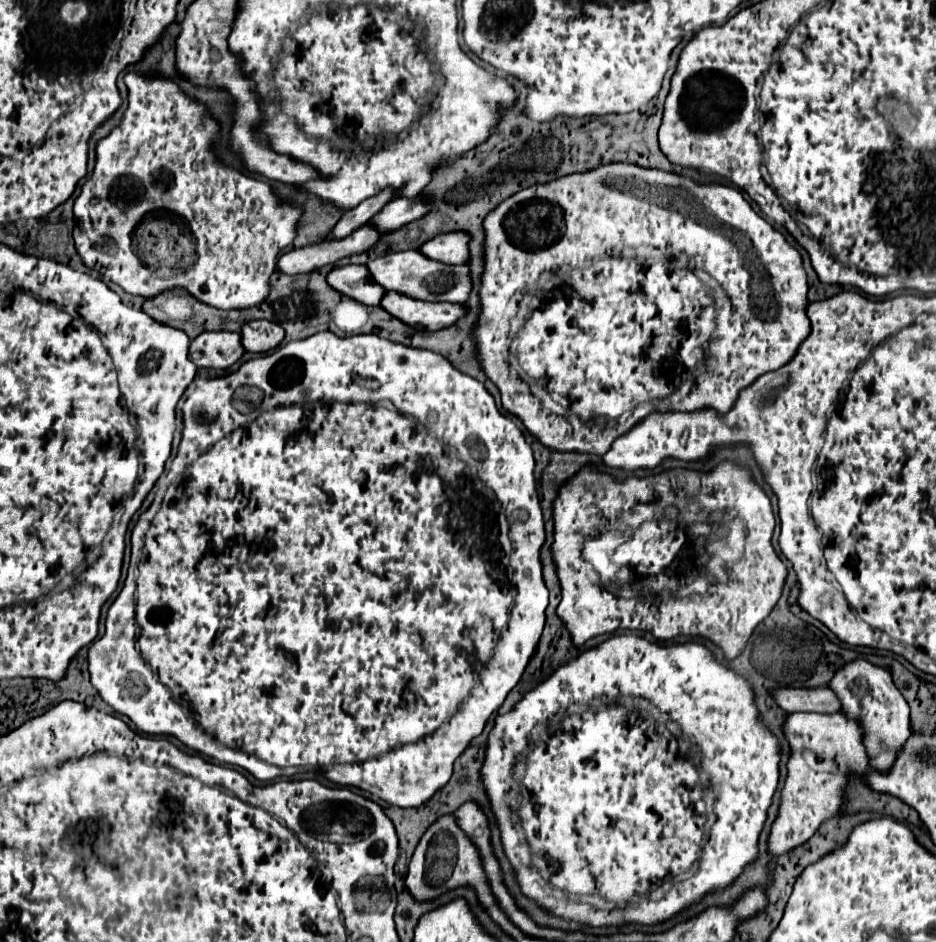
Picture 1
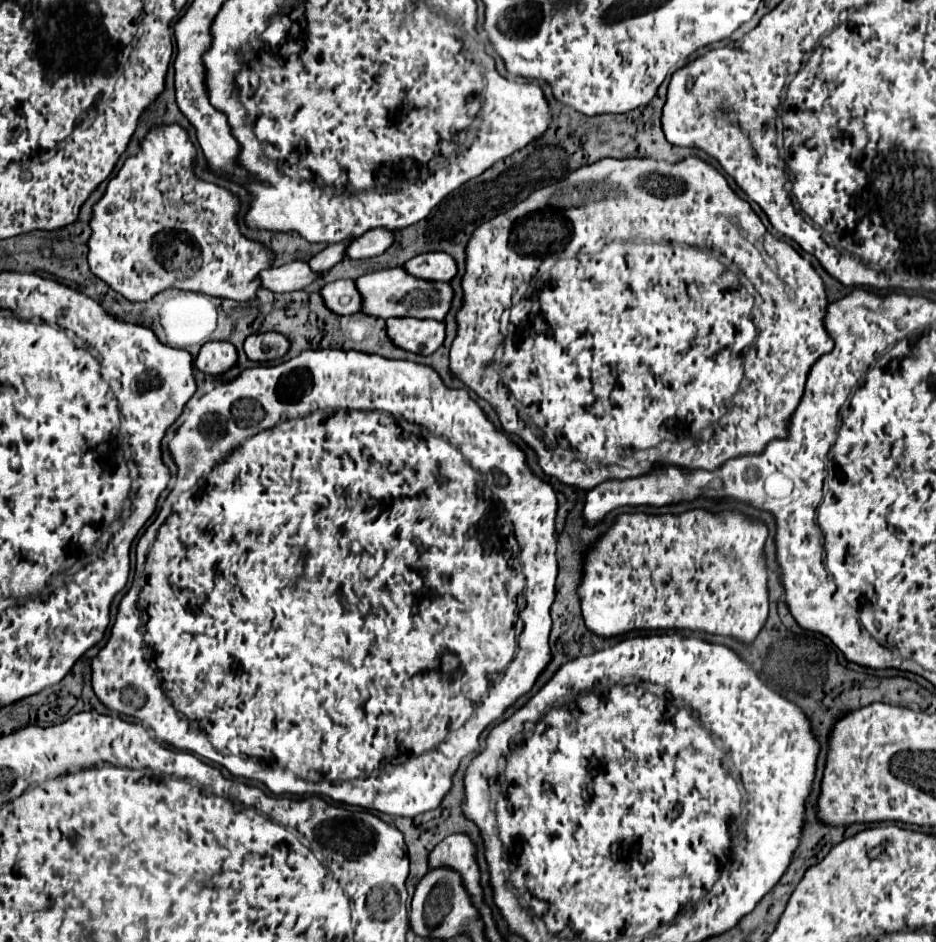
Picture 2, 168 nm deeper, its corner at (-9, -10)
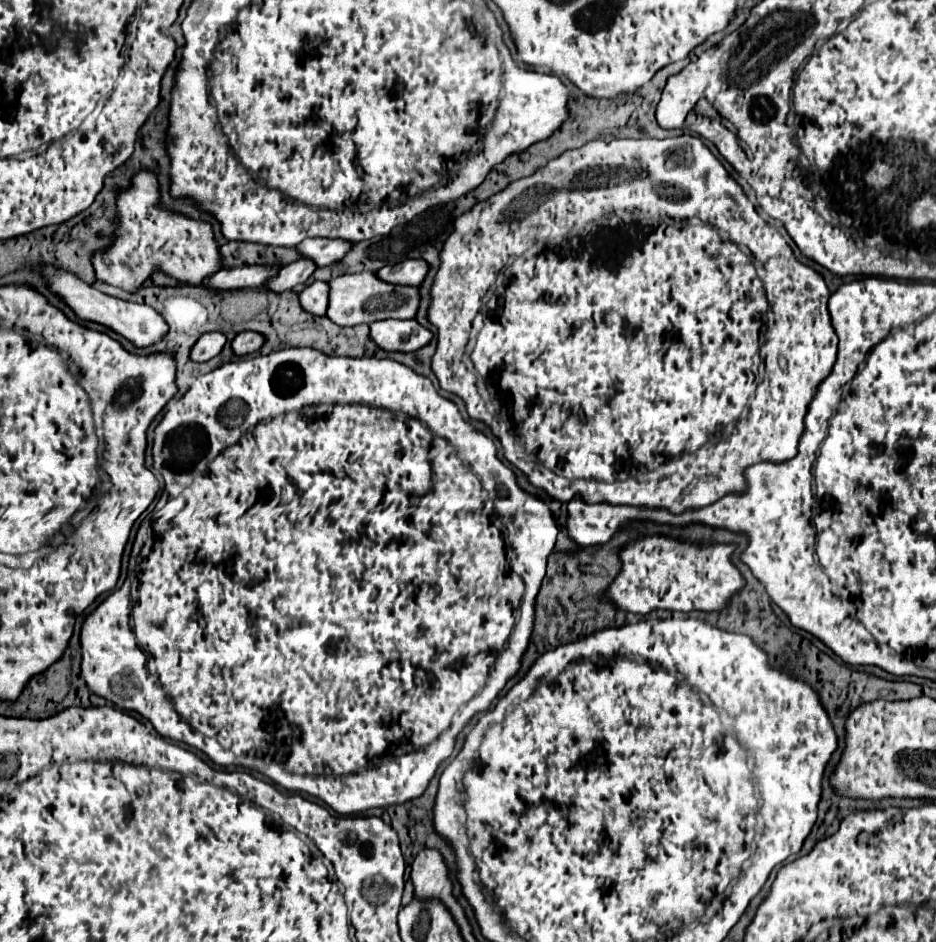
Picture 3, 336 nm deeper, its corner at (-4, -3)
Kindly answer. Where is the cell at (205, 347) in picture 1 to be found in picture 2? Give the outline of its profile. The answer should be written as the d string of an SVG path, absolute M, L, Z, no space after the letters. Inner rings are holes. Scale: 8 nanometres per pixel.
M227 341L205 343L197 355L195 367L209 375L219 375L229 371L237 363L237 351Z

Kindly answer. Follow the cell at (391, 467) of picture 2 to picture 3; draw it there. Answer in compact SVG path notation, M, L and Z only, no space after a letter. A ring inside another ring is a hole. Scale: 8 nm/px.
M286 348L286 350L272 352L268 356L256 356L252 360L230 362L230 364L224 364L224 366L212 370L210 374L200 376L194 382L194 386L182 398L172 400L168 404L168 410L164 412L162 422L154 430L154 452L152 454L154 454L154 472L158 472L162 478L166 478L164 490L166 490L166 494L174 494L174 496L168 498L164 508L154 510L152 530L150 529L150 522L142 522L130 554L129 568L131 573L128 581L125 581L119 589L112 592L112 596L110 596L112 600L102 602L86 618L86 622L82 626L82 634L80 634L82 678L86 680L88 688L94 694L114 702L120 708L134 710L134 712L142 714L144 718L148 718L152 722L154 730L160 736L176 740L176 742L184 742L188 746L194 746L194 748L202 750L210 760L214 760L220 766L242 766L242 768L258 770L260 774L264 774L266 778L270 778L272 782L276 782L278 786L282 786L286 790L306 792L310 796L324 800L338 814L358 814L358 812L366 812L370 808L388 808L388 806L394 806L394 804L404 804L404 802L410 802L414 798L420 798L424 794L424 790L428 788L430 780L434 778L438 766L454 752L456 736L462 732L462 728L470 722L470 718L474 714L486 712L490 708L490 704L496 700L496 696L500 694L500 690L504 690L506 682L520 670L522 656L526 654L528 642L530 642L530 636L532 636L536 594L538 594L540 582L546 574L546 560L554 550L556 534L558 534L556 518L550 512L548 504L542 498L528 494L526 490L522 490L518 486L516 474L502 460L498 460L494 442L488 436L484 436L478 428L474 428L470 420L464 420L458 406L452 400L440 396L438 390L434 388L434 384L426 376L420 376L414 370L410 370L408 366L394 362L390 358L378 360L378 358L328 356L328 354L324 354L316 348ZM316 404L336 404L336 406L316 406ZM302 406L304 406L304 410L300 410ZM276 414L280 414L280 416L276 416ZM256 424L260 424L260 426L256 426ZM248 428L252 428L252 430L248 430ZM244 430L248 430L248 434L244 434L244 438L240 438L240 434ZM236 438L240 438L240 442ZM232 442L236 442L236 444L232 444ZM336 446L344 446L344 450L336 450ZM224 448L228 448L228 450L224 450ZM222 450L224 450L224 454L220 454ZM208 462L210 462L210 466L208 466ZM196 468L200 468L202 470L200 474L204 475L200 477L200 474L196 474ZM184 478L194 478L194 480L186 482ZM184 482L186 482L186 488L182 490ZM178 490L182 490L182 492L176 494ZM172 530L174 530L174 534L172 534ZM151 532L156 532L154 534L156 540L148 542L148 536ZM152 542L156 542L156 544L152 544ZM134 567L136 567L136 570L133 571ZM133 572L134 576L132 576ZM131 590L132 592L130 592ZM484 598L486 598L486 602L484 602ZM160 678L162 678L162 686L160 686ZM174 702L176 702L176 706L174 706Z

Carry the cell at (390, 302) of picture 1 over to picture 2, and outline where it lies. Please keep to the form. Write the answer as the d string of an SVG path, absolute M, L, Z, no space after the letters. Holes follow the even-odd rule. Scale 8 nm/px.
M389 319L387 321L389 339L405 351L431 355L445 339L445 325L439 321L417 321L417 319Z

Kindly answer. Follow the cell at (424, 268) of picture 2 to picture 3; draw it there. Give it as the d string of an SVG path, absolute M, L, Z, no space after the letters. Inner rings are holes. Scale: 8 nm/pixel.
M420 258L418 260L402 260L398 264L380 268L376 274L380 274L378 278L382 278L384 282L394 282L394 284L404 284L404 286L420 286L428 274L428 264L422 262Z

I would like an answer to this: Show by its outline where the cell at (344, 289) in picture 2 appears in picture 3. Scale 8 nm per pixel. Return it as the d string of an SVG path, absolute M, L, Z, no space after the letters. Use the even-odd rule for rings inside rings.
M312 282L300 294L300 304L306 312L324 316L328 310L328 282Z

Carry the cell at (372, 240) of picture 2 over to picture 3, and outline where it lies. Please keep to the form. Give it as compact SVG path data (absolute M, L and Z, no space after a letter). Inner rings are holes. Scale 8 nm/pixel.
M308 238L296 248L304 258L314 260L316 266L328 266L332 262L338 262L352 246L352 242L340 242L334 238Z

